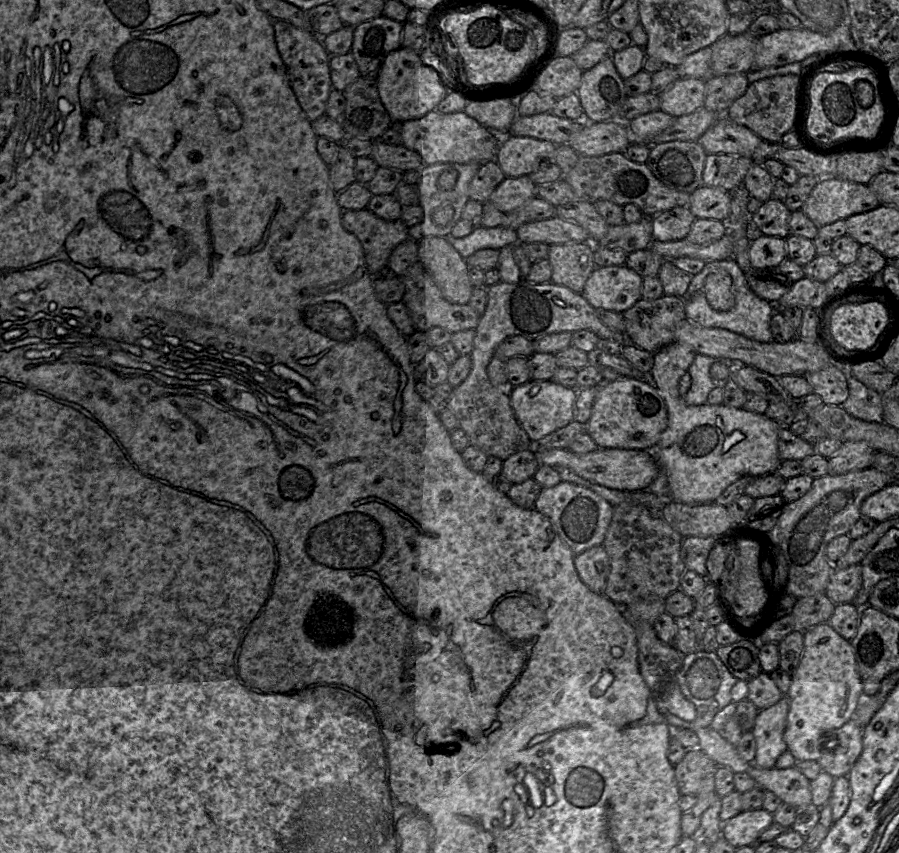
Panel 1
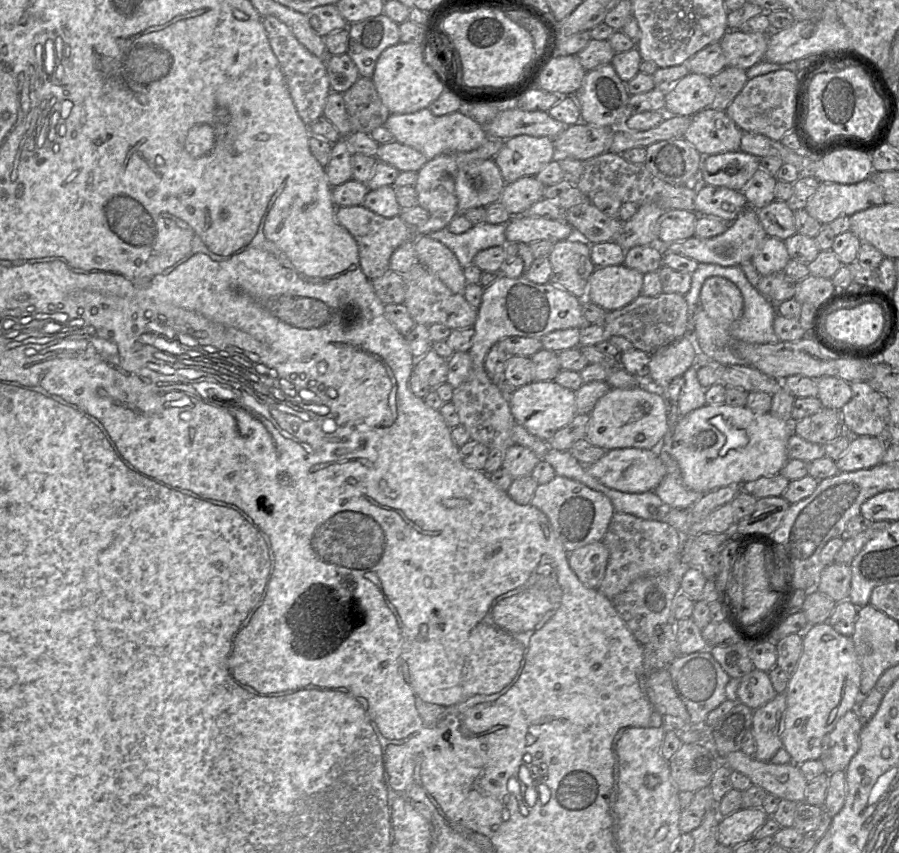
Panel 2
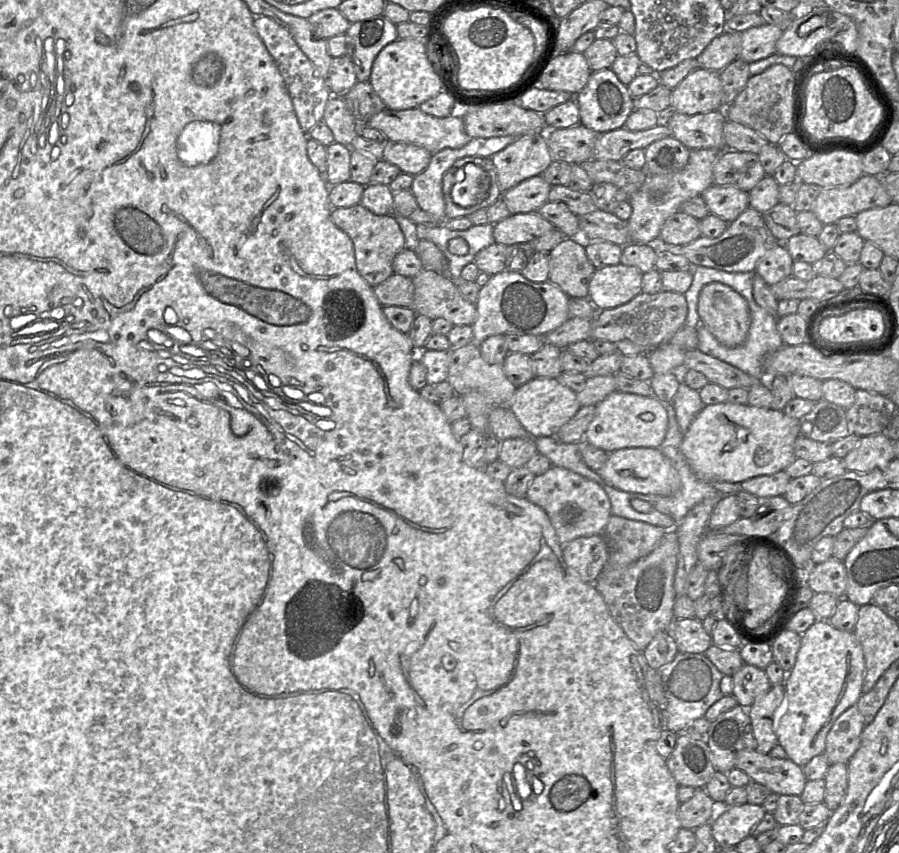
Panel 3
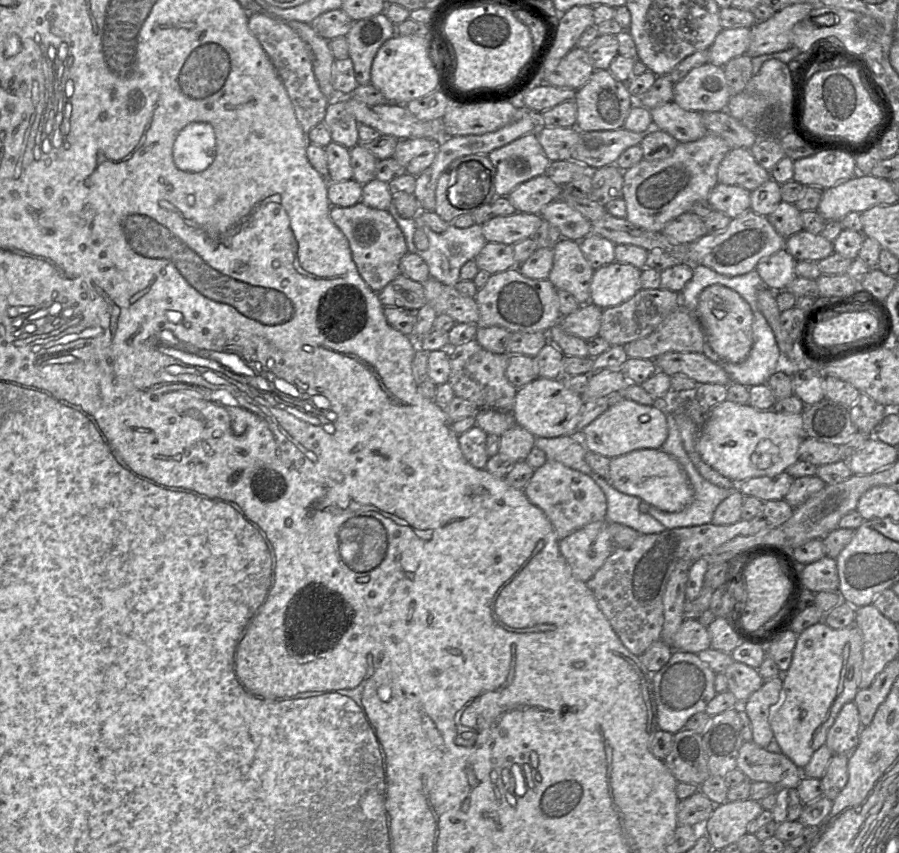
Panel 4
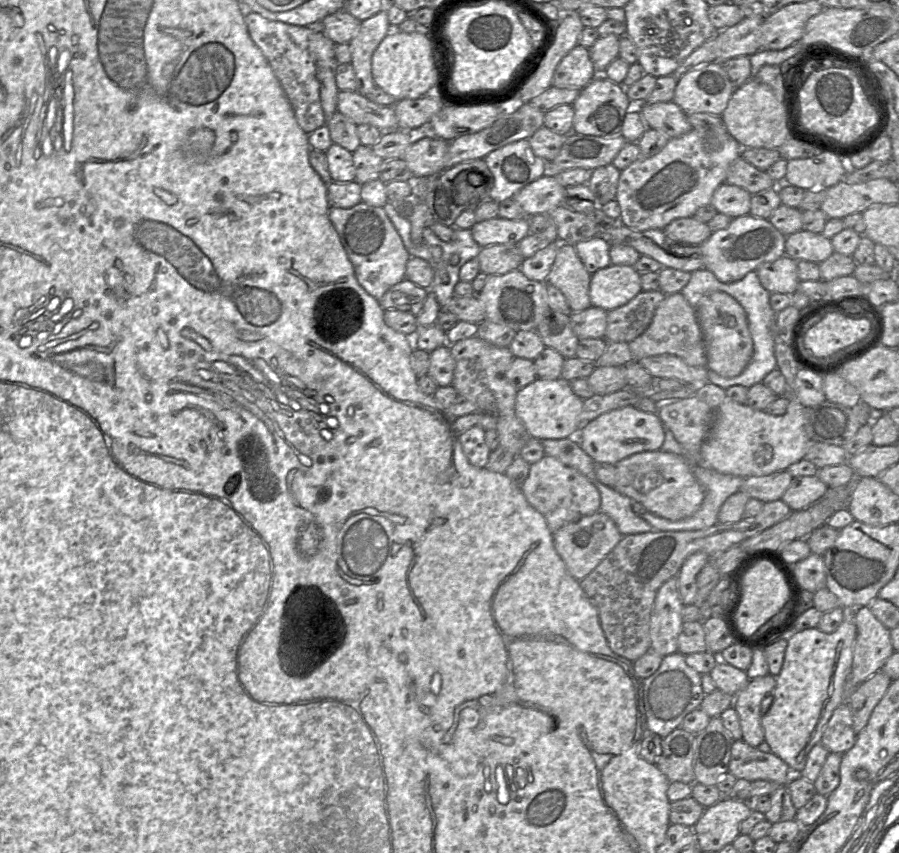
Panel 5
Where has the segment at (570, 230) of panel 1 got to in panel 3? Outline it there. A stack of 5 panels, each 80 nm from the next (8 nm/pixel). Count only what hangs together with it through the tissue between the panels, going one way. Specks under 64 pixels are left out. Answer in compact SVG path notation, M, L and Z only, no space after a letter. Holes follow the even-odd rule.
M538 212L517 213L494 224L493 237L496 243L508 246L531 242L554 228Z

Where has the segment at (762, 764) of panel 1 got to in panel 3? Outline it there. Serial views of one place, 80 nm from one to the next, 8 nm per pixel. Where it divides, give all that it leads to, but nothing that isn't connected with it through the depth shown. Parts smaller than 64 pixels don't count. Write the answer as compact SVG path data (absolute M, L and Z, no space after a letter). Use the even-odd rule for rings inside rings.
M774 685L758 698L747 710L759 752L769 754L778 744L774 713L781 705L785 694L784 685Z

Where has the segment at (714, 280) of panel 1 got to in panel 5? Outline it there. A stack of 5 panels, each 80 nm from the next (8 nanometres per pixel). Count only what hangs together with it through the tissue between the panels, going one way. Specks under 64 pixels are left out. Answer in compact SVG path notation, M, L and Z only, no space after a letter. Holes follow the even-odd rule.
M723 291L705 293L696 307L701 315L705 334L707 370L712 370L721 377L739 376L753 356L753 340L745 310L735 298Z

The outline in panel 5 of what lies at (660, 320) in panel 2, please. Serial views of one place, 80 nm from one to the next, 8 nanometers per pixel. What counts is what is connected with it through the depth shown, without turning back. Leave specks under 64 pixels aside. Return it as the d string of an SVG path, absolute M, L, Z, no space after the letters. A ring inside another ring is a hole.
M660 289L642 290L628 303L607 311L605 339L608 342L631 342L650 325L659 304L666 297Z

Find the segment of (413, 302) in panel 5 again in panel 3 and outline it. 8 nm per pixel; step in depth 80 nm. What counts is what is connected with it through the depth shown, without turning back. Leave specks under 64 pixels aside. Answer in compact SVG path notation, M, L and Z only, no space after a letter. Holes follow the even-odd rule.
M393 273L388 279L373 287L380 304L384 306L411 307L414 298L412 278Z

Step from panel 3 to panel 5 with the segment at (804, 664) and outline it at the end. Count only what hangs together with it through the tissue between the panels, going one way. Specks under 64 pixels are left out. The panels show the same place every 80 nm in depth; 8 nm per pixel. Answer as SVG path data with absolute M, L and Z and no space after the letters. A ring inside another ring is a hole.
M845 609L845 618L833 633L824 633L818 627L791 634L782 669L776 676L774 702L762 717L766 741L774 754L784 760L792 773L800 774L806 765L811 749L821 742L823 731L834 710L845 701L845 683L851 675L854 644L857 636L855 624L856 609Z

